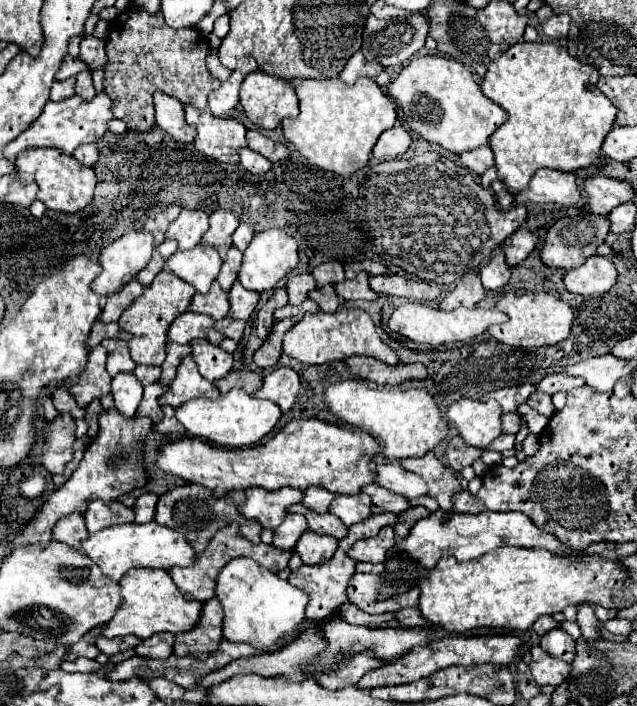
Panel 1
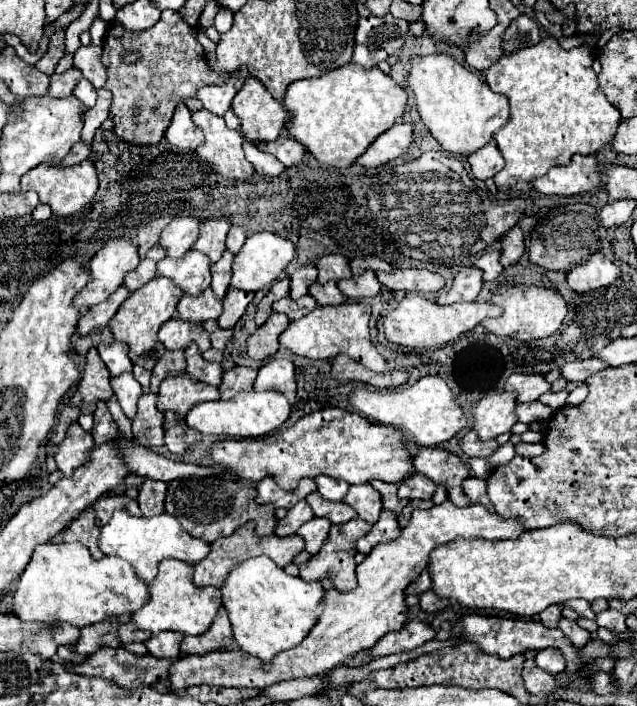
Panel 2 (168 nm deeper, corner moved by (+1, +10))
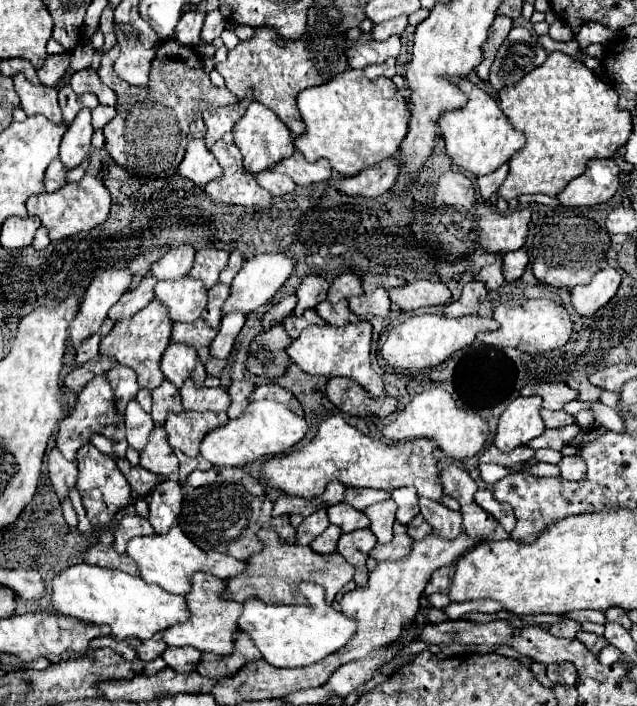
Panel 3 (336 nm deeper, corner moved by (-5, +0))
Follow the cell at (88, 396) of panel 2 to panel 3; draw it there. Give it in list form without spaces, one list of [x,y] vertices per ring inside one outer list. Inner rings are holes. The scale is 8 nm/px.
[[[95,376],[91,382],[87,382],[87,386],[81,390],[79,398],[77,398],[77,404],[73,406],[71,414],[61,422],[59,426],[59,434],[57,434],[57,448],[61,450],[61,454],[67,458],[67,460],[75,460],[75,452],[89,442],[89,436],[93,432],[99,432],[107,438],[113,438],[113,440],[123,440],[125,434],[125,418],[117,412],[117,406],[115,406],[115,394],[111,390],[111,384],[107,382],[107,376]]]

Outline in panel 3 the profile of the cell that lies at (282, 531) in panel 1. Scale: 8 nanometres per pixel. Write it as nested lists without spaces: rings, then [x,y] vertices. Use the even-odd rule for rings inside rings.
[[[317,510],[315,514],[303,518],[301,526],[297,528],[297,540],[295,540],[295,542],[307,546],[307,544],[311,542],[311,538],[317,538],[327,526],[329,526],[327,512],[325,512],[325,510]]]

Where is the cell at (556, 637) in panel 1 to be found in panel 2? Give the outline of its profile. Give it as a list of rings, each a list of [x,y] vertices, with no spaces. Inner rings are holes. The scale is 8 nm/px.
[[[563,618],[563,620],[559,622],[559,628],[565,632],[565,636],[567,636],[567,638],[573,642],[573,646],[577,646],[577,648],[585,646],[585,644],[589,642],[589,638],[591,638],[591,634],[589,634],[587,630],[579,628],[577,622],[567,620],[567,618]]]

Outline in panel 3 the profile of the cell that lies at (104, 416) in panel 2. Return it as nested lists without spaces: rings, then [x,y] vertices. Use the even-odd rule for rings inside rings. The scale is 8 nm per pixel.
[[[113,458],[119,466],[119,470],[123,472],[123,476],[127,478],[131,490],[139,496],[145,496],[153,490],[155,482],[157,482],[157,476],[151,474],[149,470],[143,470],[143,466],[133,466],[129,460],[125,458]]]

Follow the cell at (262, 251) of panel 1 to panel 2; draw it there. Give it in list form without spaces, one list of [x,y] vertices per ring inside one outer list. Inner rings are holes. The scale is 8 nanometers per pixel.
[[[273,232],[251,234],[233,260],[231,288],[245,290],[245,292],[257,292],[257,290],[269,286],[271,282],[275,282],[281,276],[281,272],[287,268],[287,264],[293,260],[293,256],[295,256],[295,248],[289,240],[285,240]]]

